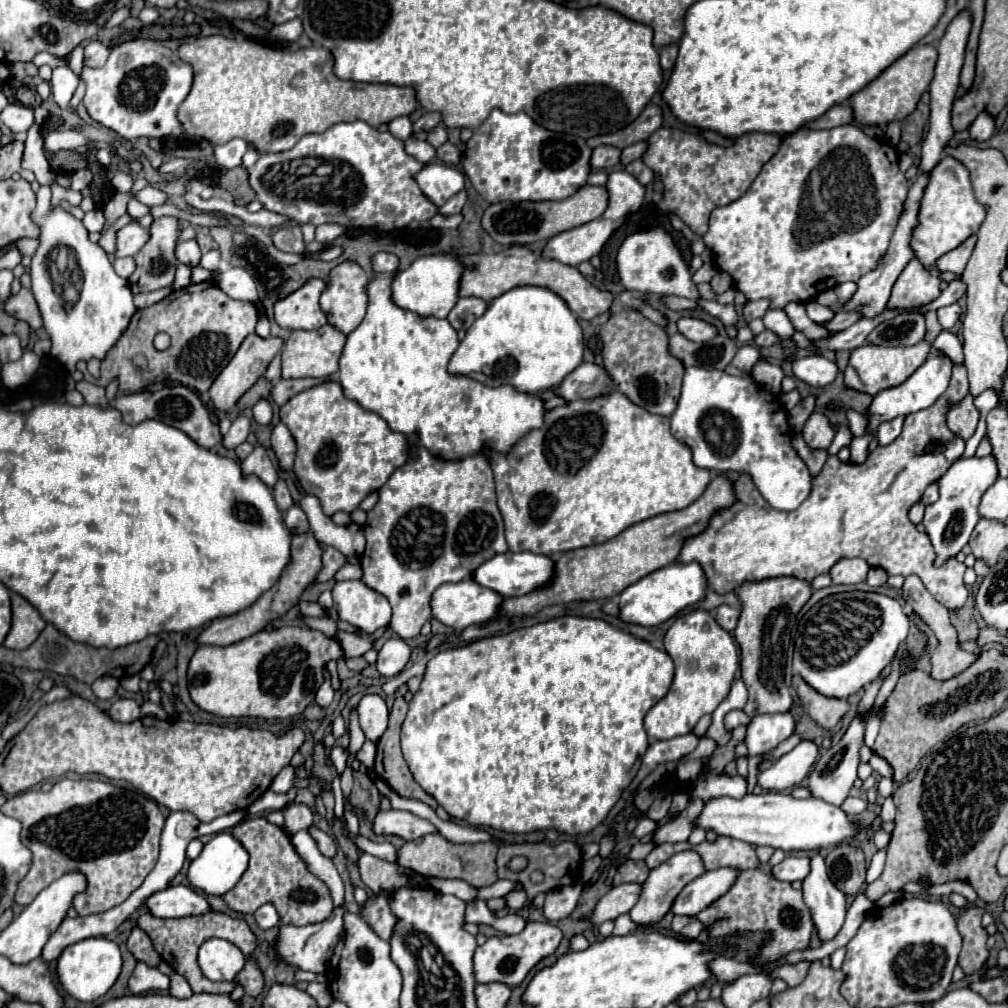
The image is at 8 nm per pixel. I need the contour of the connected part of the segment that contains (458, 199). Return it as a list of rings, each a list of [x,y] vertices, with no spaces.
[[[462,190],[462,192],[458,192],[454,198],[450,198],[450,200],[448,200],[448,202],[440,208],[440,212],[442,212],[444,216],[450,216],[450,214],[460,214],[462,206],[466,204],[466,200],[468,200],[466,190]]]

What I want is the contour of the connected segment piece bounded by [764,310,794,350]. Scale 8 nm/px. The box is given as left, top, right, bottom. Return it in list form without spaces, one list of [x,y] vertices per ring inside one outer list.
[[[768,310],[766,316],[764,316],[764,324],[768,330],[776,332],[780,338],[782,338],[782,344],[788,346],[790,350],[794,350],[794,342],[790,340],[792,332],[794,332],[794,326],[790,324],[788,316],[784,310]]]

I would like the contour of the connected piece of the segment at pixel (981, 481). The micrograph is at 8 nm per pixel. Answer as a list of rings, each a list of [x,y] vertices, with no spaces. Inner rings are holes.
[[[986,456],[986,458],[964,458],[964,460],[956,460],[948,472],[940,478],[940,498],[934,504],[926,506],[926,514],[924,514],[924,528],[926,534],[934,546],[936,552],[936,560],[934,566],[942,566],[946,560],[954,558],[970,540],[970,534],[976,526],[976,522],[980,520],[978,516],[978,504],[982,494],[988,490],[988,486],[992,486],[998,478],[998,470],[996,470],[996,460],[994,456]]]

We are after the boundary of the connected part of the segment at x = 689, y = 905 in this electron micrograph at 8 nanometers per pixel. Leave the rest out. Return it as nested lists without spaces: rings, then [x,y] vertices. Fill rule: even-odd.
[[[718,868],[718,870],[704,872],[702,876],[698,876],[696,880],[684,886],[684,890],[674,900],[670,912],[678,916],[698,914],[714,900],[718,900],[722,894],[726,894],[728,888],[734,884],[736,876],[738,876],[736,868]]]

